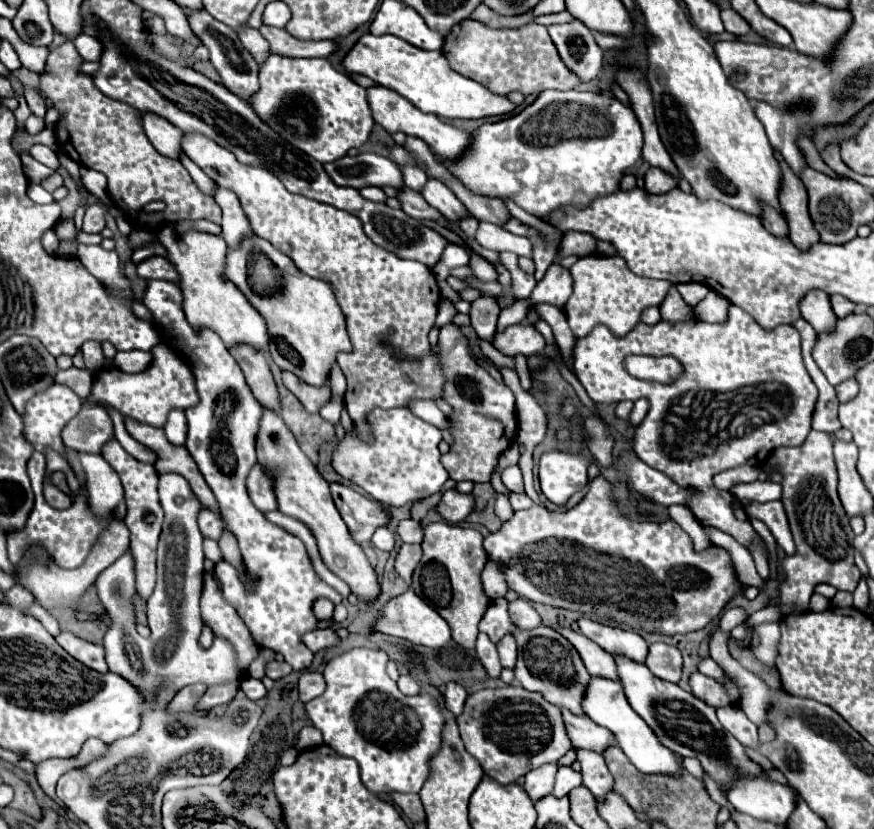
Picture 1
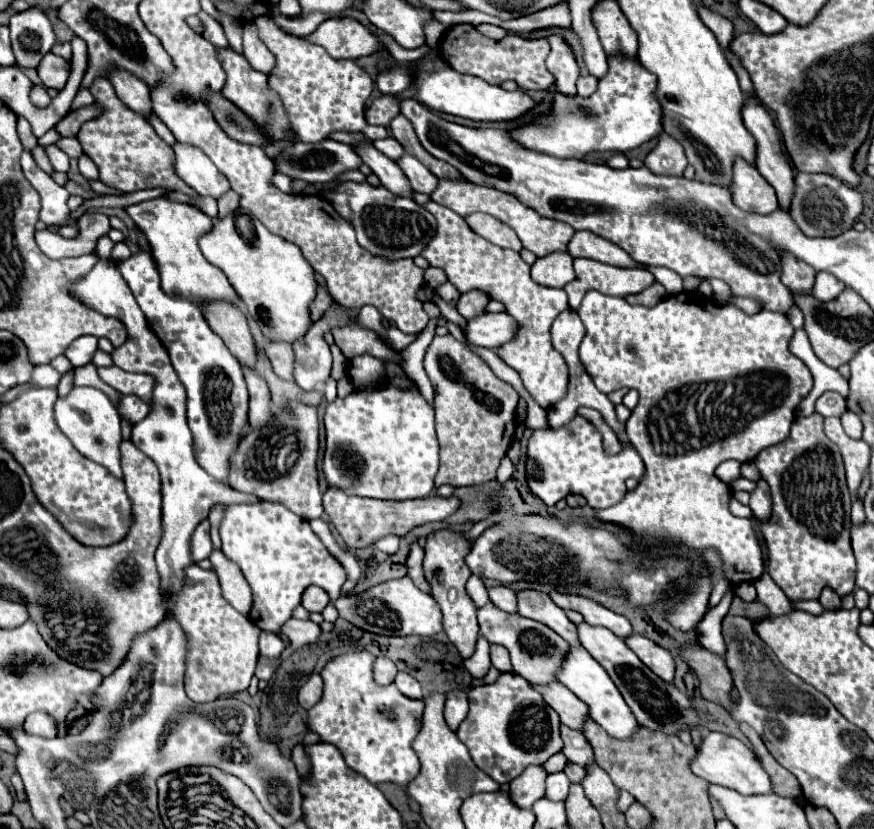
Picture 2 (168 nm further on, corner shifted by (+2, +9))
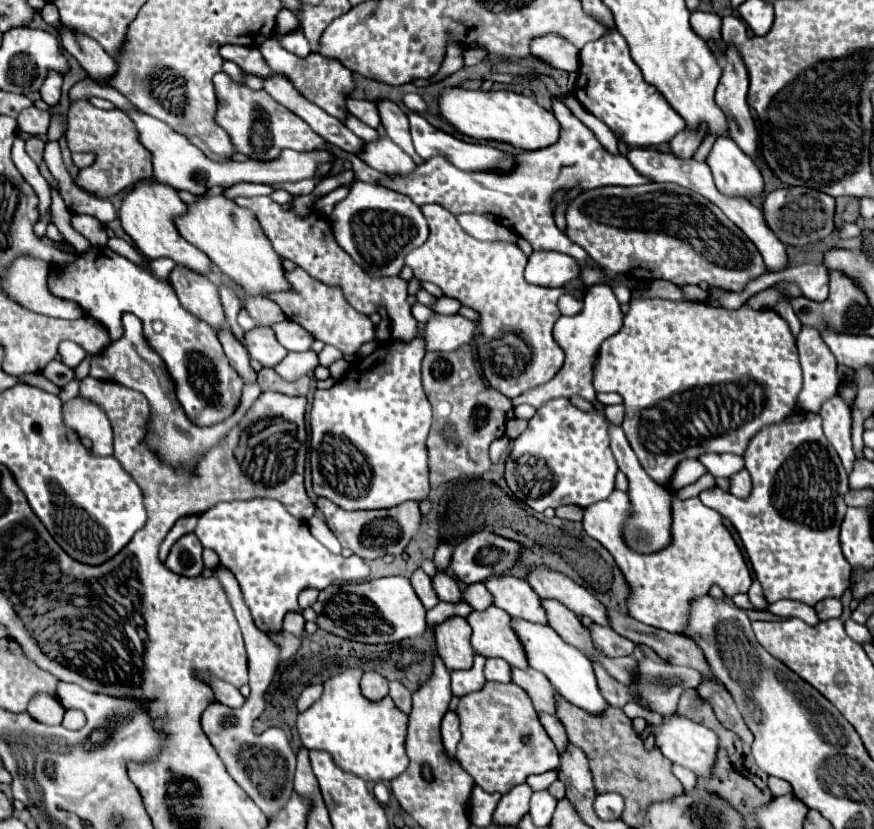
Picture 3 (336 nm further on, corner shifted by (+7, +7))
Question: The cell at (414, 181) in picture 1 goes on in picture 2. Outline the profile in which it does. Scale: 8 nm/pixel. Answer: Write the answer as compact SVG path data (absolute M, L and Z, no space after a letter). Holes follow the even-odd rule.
M386 137L386 139L376 139L374 141L374 147L376 149L380 149L386 157L390 157L392 161L396 161L396 159L400 159L400 155L404 153L404 149L402 149L402 145L394 139L394 137Z

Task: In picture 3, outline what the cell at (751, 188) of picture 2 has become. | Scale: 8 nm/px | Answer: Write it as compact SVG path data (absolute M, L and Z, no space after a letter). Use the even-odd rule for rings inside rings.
M717 137L707 165L711 167L717 189L727 197L753 199L763 195L763 177L757 165L739 151L731 137Z

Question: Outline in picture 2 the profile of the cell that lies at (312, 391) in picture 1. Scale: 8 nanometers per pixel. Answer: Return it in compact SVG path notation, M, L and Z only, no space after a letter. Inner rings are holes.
M268 341L264 345L264 351L272 363L272 369L276 371L276 375L280 375L282 379L292 381L292 367L294 367L294 351L292 345L288 343L278 343L278 341Z

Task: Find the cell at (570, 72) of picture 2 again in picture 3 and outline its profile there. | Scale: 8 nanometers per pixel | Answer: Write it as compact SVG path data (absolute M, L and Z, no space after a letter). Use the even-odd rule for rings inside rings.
M553 99L553 113L561 125L559 141L545 149L519 153L519 167L515 167L515 171L507 175L507 179L495 179L493 175L467 175L455 165L447 163L447 159L435 157L425 161L423 167L417 167L415 175L409 175L409 179L395 179L393 175L385 175L381 185L409 195L417 205L437 203L453 215L479 213L499 223L509 221L509 229L527 239L533 251L559 251L573 257L579 265L589 265L593 269L603 271L603 267L593 261L583 247L575 245L555 227L553 213L549 207L551 195L563 185L567 189L579 185L585 191L603 185L643 185L649 179L643 179L643 175L639 175L623 155L609 155L595 139L595 135L567 109L563 101Z

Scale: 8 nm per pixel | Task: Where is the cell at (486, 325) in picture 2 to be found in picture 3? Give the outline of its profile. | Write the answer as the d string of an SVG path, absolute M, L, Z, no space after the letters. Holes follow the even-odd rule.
M437 315L425 327L425 349L427 351L455 351L461 345L471 343L477 337L479 323L463 315Z

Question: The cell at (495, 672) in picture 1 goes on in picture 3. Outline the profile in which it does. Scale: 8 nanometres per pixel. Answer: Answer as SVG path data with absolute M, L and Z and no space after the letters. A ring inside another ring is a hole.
M475 655L475 661L473 661L471 669L451 671L451 689L453 689L453 695L463 697L463 695L467 695L471 691L479 691L485 685L483 665L485 665L485 657L483 655Z

